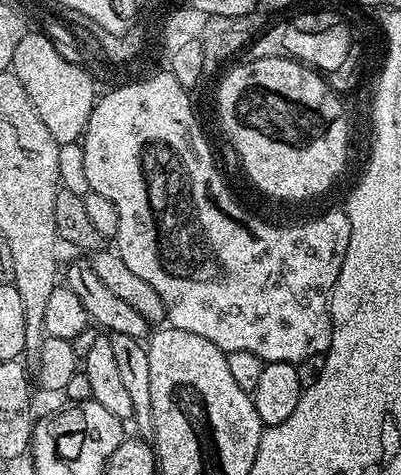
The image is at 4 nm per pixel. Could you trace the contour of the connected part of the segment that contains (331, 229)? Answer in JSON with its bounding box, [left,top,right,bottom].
[80,71,351,363]

